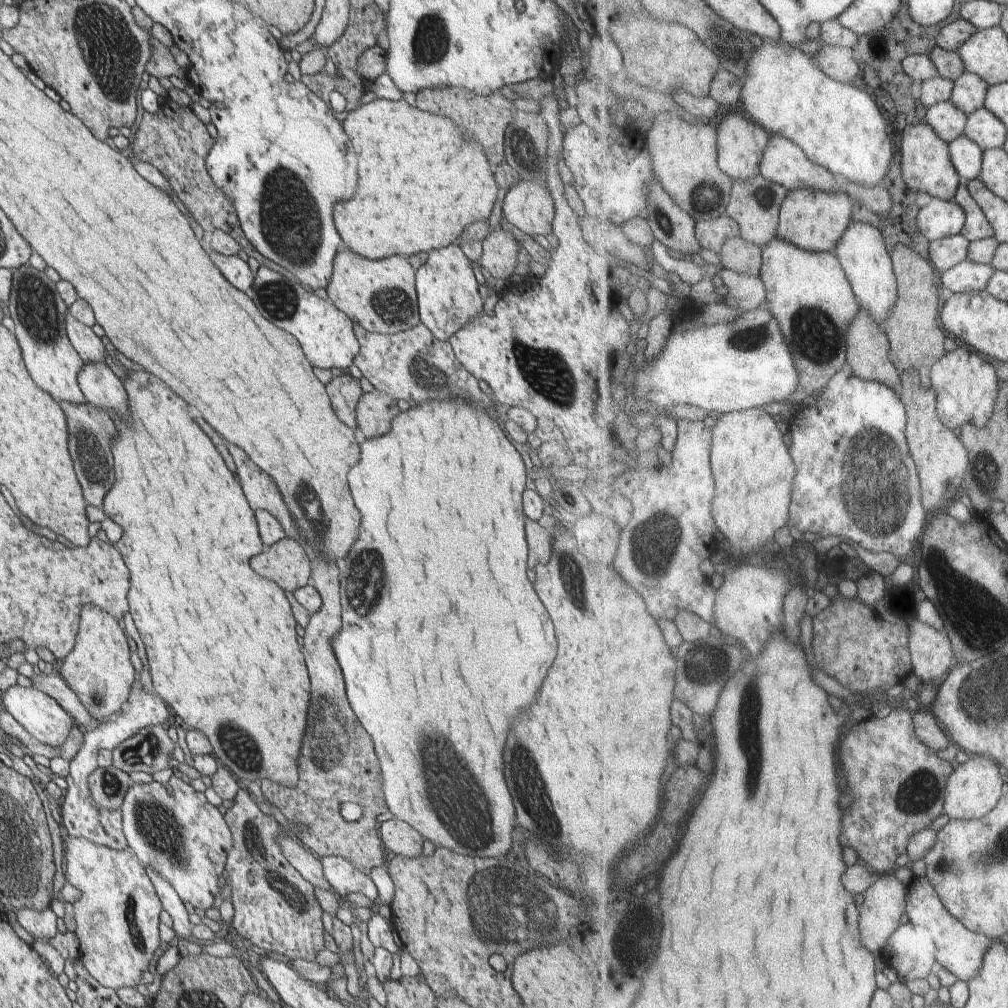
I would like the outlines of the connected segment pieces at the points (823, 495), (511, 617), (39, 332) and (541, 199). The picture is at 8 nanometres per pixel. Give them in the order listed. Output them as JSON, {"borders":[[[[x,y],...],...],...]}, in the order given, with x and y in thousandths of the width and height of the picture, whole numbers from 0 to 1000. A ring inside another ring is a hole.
{"borders":[[[[844,367],[833,368],[821,383],[815,395],[812,396],[810,403],[799,405],[796,409],[785,415],[786,438],[785,442],[789,457],[793,462],[793,469],[789,478],[789,494],[785,502],[785,518],[789,519],[790,526],[797,529],[810,528],[815,533],[834,532],[837,536],[849,537],[855,543],[866,548],[884,548],[890,554],[903,556],[909,538],[916,536],[924,511],[917,498],[917,481],[912,467],[912,460],[907,456],[900,427],[904,418],[900,400],[897,399],[895,387],[875,378],[866,378],[852,374]]],[[[427,393],[427,396],[409,402],[403,408],[397,408],[389,416],[387,427],[383,431],[375,435],[362,436],[356,439],[356,443],[358,444],[357,456],[347,466],[347,470],[345,470],[345,482],[347,482],[349,494],[353,498],[353,504],[359,510],[359,524],[357,524],[357,532],[355,532],[353,540],[349,542],[345,554],[341,556],[343,563],[341,563],[339,573],[336,573],[337,579],[339,579],[337,581],[339,623],[337,623],[337,627],[332,629],[332,632],[328,633],[328,642],[340,667],[348,703],[353,706],[353,710],[358,719],[363,722],[363,726],[369,730],[369,736],[371,736],[371,742],[373,742],[373,750],[375,750],[375,754],[379,758],[378,764],[379,770],[381,770],[381,780],[379,782],[381,782],[382,795],[385,797],[386,805],[389,806],[391,811],[408,817],[420,829],[421,833],[427,833],[432,839],[435,839],[435,837],[437,839],[444,839],[444,841],[452,843],[456,847],[462,847],[462,849],[496,849],[496,847],[502,847],[506,843],[506,839],[508,839],[508,823],[510,823],[510,815],[512,815],[512,806],[510,806],[508,790],[506,790],[506,786],[502,782],[502,774],[500,774],[500,766],[498,766],[498,752],[500,752],[498,750],[498,742],[502,738],[502,730],[504,730],[502,726],[504,726],[506,714],[532,692],[532,688],[534,688],[534,685],[538,681],[538,675],[542,673],[542,667],[544,667],[544,663],[548,661],[548,657],[552,653],[550,619],[548,619],[548,615],[546,615],[540,599],[536,597],[534,589],[530,587],[530,579],[522,571],[522,554],[524,554],[525,544],[522,542],[523,534],[520,532],[520,507],[518,504],[518,488],[522,486],[522,460],[516,449],[514,449],[514,446],[508,441],[508,438],[503,434],[496,416],[490,414],[490,410],[486,413],[480,405],[476,405],[468,397],[462,397],[456,393],[447,393],[445,397],[433,396]]],[[[30,262],[22,263],[13,268],[11,293],[7,303],[15,321],[14,331],[24,361],[32,377],[59,400],[85,401],[85,394],[76,378],[84,359],[67,335],[64,322],[67,306],[56,289],[56,281],[44,269],[39,269]]],[[[538,175],[511,181],[500,195],[499,213],[524,234],[548,231],[550,200]]]]}

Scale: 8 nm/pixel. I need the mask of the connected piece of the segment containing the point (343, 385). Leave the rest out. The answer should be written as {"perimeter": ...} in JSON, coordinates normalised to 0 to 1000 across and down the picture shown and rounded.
{"perimeter":[[[343,368],[334,374],[329,374],[322,382],[328,402],[336,416],[351,427],[354,425],[353,404],[360,392],[356,376],[352,376]]]}

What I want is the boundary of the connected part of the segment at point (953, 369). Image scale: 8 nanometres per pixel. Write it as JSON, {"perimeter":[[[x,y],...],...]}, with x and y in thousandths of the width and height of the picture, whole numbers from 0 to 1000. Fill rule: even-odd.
{"perimeter":[[[955,345],[940,350],[926,367],[926,383],[932,389],[932,410],[938,423],[948,427],[960,420],[979,424],[987,413],[992,395],[992,371],[990,365],[978,359],[976,352],[968,347]]]}

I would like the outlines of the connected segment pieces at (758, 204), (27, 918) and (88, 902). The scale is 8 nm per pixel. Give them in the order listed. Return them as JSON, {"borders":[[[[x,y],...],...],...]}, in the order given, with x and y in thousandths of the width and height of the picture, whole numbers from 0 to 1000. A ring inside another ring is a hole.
{"borders":[[[[756,172],[743,178],[732,178],[729,180],[722,214],[735,222],[737,235],[740,238],[758,245],[773,232],[777,202],[785,190],[786,188],[781,185],[760,177]]],[[[11,900],[10,902],[16,907],[16,911],[20,916],[20,919],[29,925],[35,933],[42,936],[47,935],[56,926],[56,907],[52,902],[44,902],[43,904],[37,904],[36,902],[20,900]]],[[[67,830],[63,835],[64,873],[79,883],[79,891],[72,896],[78,933],[78,950],[85,962],[101,977],[117,982],[139,976],[141,964],[146,962],[151,948],[159,938],[157,918],[162,903],[144,858],[129,842],[115,843],[87,832]]]]}

